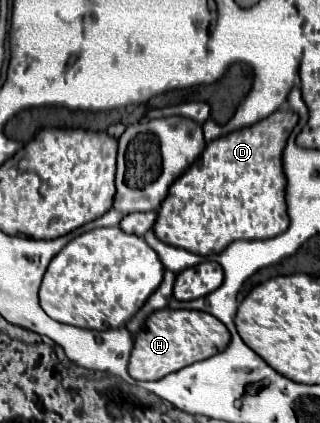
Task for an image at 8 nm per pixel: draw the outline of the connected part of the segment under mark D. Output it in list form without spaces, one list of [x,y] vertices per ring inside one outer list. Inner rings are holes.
[[[277,110],[259,124],[241,128],[209,142],[199,160],[193,162],[183,178],[177,178],[169,188],[169,196],[163,200],[157,222],[153,226],[155,236],[169,246],[183,248],[199,256],[211,256],[219,254],[235,240],[261,240],[285,232],[289,228],[289,214],[285,204],[287,180],[283,172],[283,150],[297,120],[299,116],[295,112]]]

